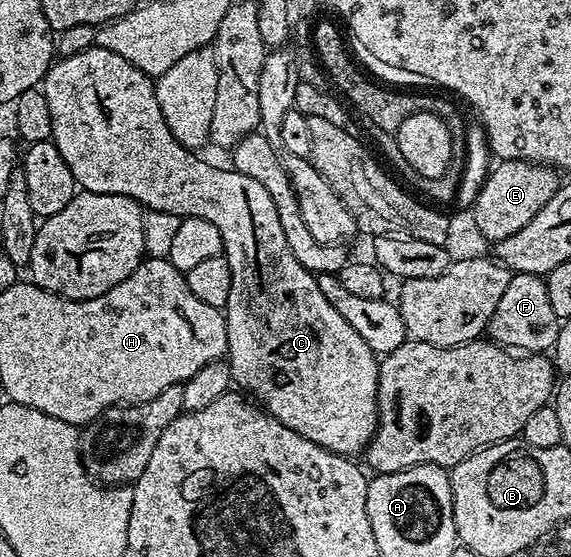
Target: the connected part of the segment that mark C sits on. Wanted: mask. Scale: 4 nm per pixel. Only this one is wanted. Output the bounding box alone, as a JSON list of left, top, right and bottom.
[42,45,380,456]

